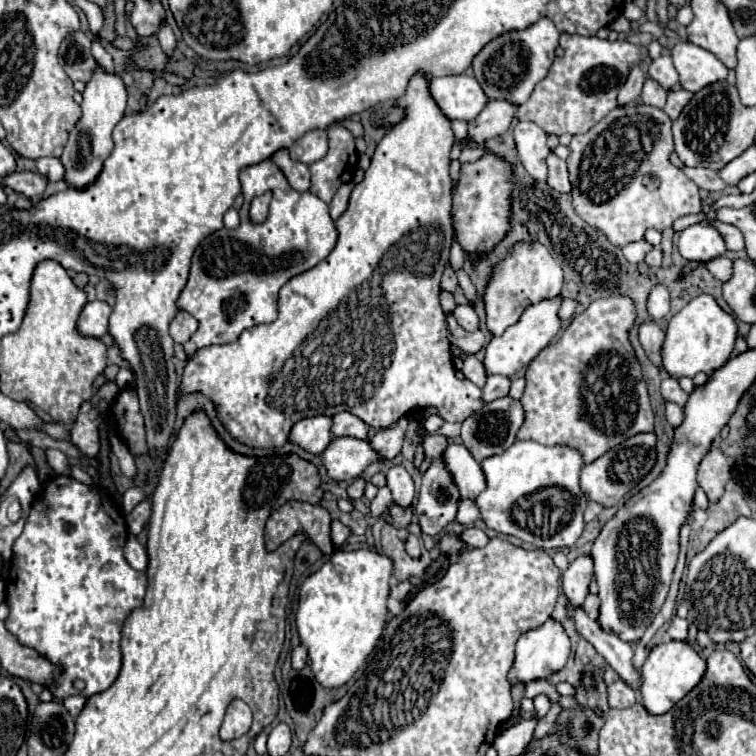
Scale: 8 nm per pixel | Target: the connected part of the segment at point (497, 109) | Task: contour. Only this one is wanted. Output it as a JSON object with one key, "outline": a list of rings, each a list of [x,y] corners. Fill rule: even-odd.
{"outline":[[[490,100],[484,110],[468,122],[468,140],[472,144],[484,144],[490,138],[504,134],[510,128],[514,114],[516,106],[510,106],[508,102]]]}

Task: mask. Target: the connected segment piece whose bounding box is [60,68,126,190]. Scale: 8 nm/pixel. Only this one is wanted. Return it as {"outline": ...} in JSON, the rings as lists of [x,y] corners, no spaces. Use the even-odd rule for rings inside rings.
{"outline":[[[96,68],[94,78],[86,84],[82,100],[82,118],[74,126],[74,130],[68,136],[68,144],[64,146],[64,154],[60,156],[64,166],[64,182],[70,188],[86,190],[90,184],[96,182],[98,174],[102,172],[104,160],[110,156],[114,142],[112,142],[112,130],[120,122],[124,108],[126,108],[126,88],[120,76],[106,74],[100,68]]]}

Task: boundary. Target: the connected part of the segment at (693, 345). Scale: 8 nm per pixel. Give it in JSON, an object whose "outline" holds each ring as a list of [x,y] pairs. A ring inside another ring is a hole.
{"outline":[[[702,294],[690,300],[678,314],[670,318],[666,328],[666,338],[660,348],[662,356],[660,370],[664,370],[670,378],[682,378],[682,376],[694,378],[698,372],[710,376],[714,370],[718,370],[728,362],[734,342],[736,342],[734,316],[726,314],[712,296]]]}

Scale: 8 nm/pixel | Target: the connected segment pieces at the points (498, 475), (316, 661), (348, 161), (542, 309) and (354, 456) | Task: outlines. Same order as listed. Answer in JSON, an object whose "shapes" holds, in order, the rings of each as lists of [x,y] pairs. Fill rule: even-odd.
{"shapes":[[[[518,440],[504,454],[490,456],[482,462],[486,490],[474,500],[474,504],[478,506],[480,518],[484,520],[486,528],[498,534],[516,536],[524,542],[534,544],[540,550],[564,546],[570,548],[584,530],[582,514],[588,504],[586,496],[578,486],[578,470],[582,470],[582,466],[584,466],[582,456],[576,450],[570,450],[566,446],[544,446],[534,440]]],[[[338,550],[318,572],[304,580],[300,588],[296,628],[302,646],[308,650],[314,678],[324,688],[334,690],[344,686],[374,650],[388,616],[386,598],[390,592],[390,576],[390,558],[372,550]]],[[[340,124],[328,126],[330,150],[328,154],[310,166],[312,172],[312,188],[310,192],[324,202],[330,202],[336,190],[340,188],[340,174],[346,170],[354,170],[358,164],[354,150],[354,136]]],[[[552,298],[546,302],[538,302],[522,314],[520,322],[510,326],[502,336],[492,338],[490,344],[486,346],[486,356],[484,356],[484,368],[486,374],[500,374],[500,376],[514,376],[520,370],[524,370],[542,348],[550,344],[550,340],[558,334],[560,330],[560,318],[558,318],[558,308],[560,308],[562,298]]],[[[332,438],[328,448],[320,454],[322,464],[332,480],[354,480],[372,462],[378,462],[378,454],[370,450],[368,440],[358,438]]]]}

